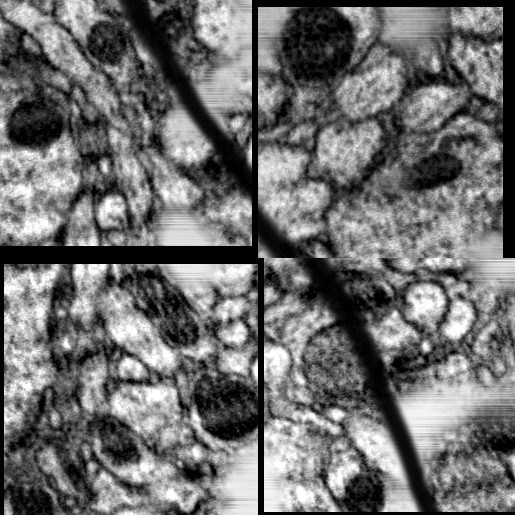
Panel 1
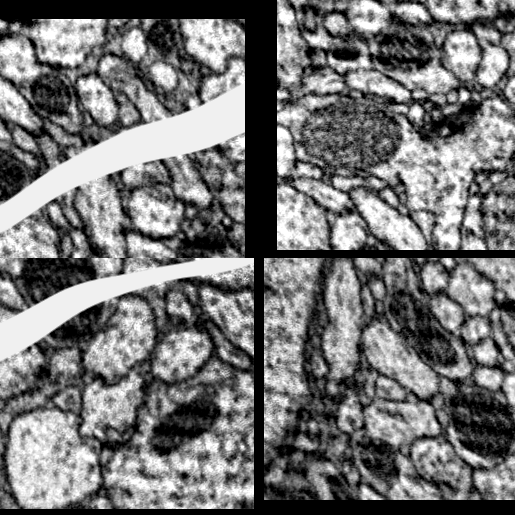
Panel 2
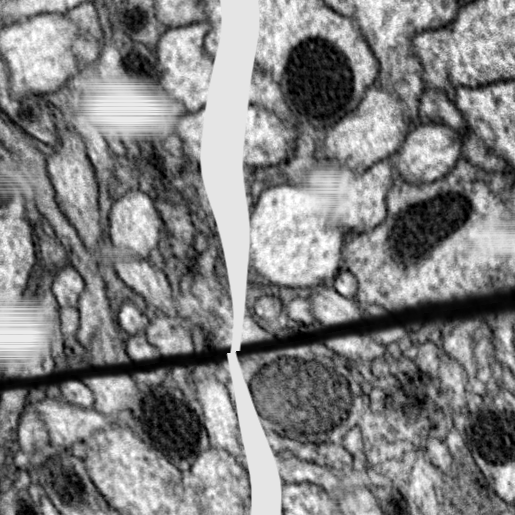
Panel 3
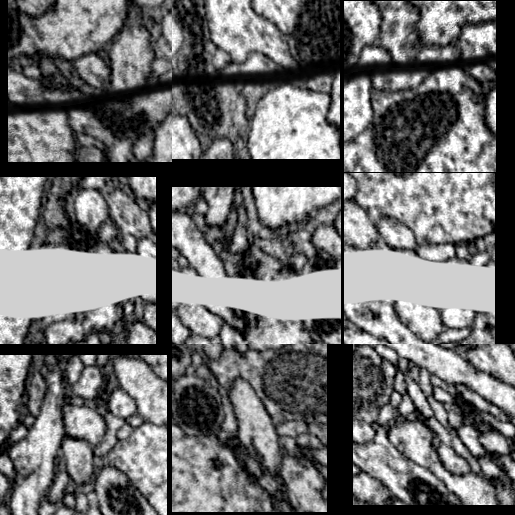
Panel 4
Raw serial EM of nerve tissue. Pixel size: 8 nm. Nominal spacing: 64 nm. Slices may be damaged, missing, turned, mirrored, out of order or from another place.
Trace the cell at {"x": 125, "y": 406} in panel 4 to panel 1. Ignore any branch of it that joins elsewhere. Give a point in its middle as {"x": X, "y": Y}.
{"x": 130, "y": 368}

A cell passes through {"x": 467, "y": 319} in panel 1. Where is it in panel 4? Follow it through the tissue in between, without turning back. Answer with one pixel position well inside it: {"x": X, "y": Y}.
{"x": 458, "y": 315}

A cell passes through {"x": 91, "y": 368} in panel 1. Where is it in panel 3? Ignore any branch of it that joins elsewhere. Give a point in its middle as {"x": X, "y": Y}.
{"x": 33, "y": 434}

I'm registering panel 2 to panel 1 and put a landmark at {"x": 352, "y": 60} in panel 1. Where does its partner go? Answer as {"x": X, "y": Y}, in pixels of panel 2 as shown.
{"x": 105, "y": 314}

